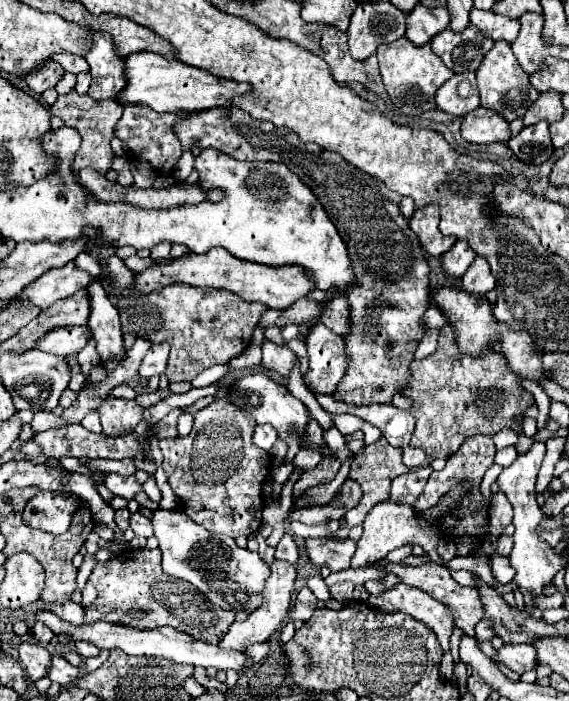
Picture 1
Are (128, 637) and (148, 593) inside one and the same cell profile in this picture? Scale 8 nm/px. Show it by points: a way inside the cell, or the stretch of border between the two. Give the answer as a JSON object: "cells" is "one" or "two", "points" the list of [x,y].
{"cells":"two","points":[[85,623],[93,624],[101,620],[111,622],[112,624],[130,625],[137,629],[156,629],[169,626],[212,645]]}

